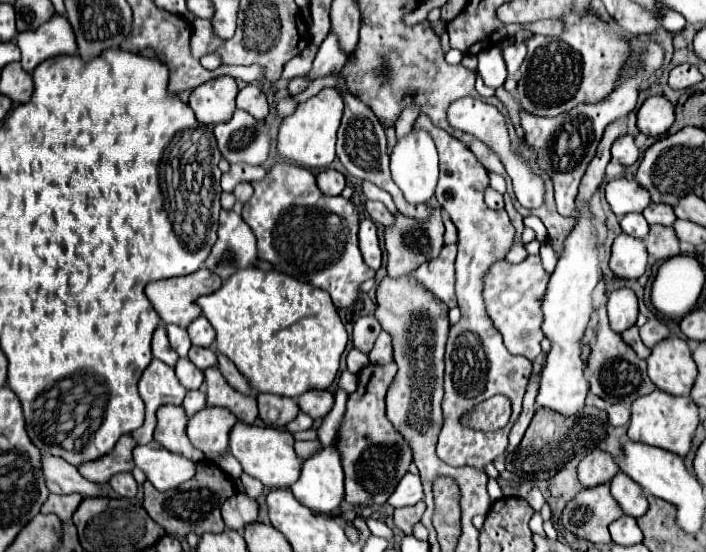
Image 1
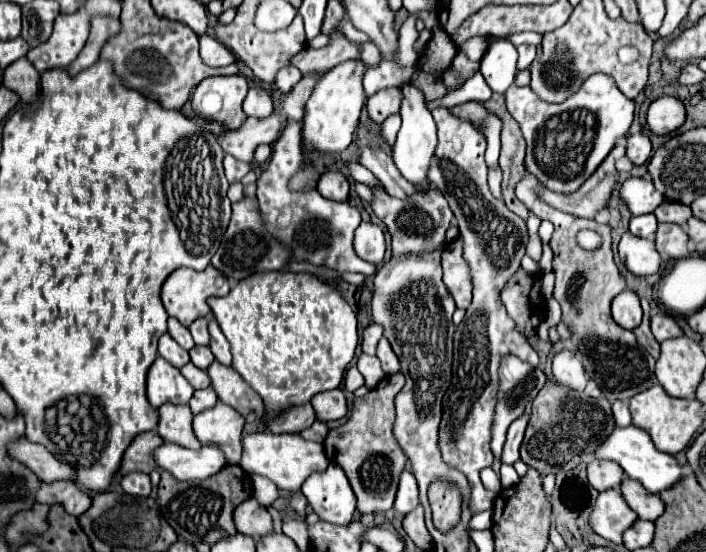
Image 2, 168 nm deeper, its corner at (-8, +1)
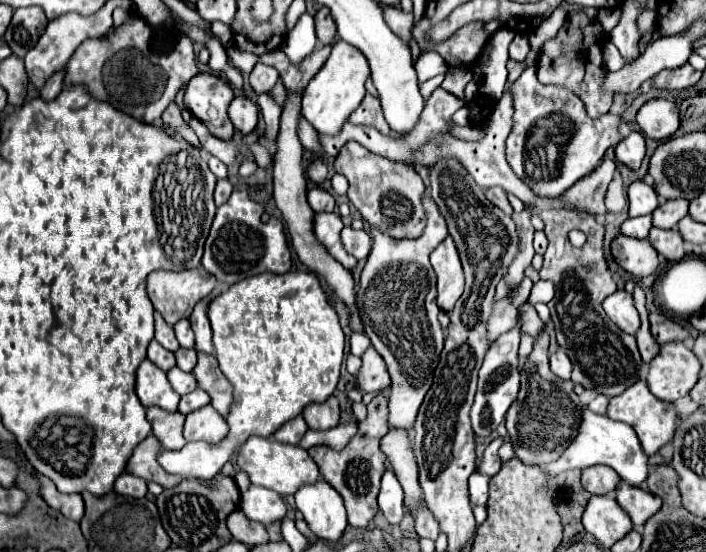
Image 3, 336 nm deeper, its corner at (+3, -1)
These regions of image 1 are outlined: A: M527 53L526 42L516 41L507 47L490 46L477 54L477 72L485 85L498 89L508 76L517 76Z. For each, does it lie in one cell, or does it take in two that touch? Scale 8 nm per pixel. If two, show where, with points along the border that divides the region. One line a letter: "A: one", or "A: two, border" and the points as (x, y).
A: two, border (500, 48), (504, 62), (508, 75)

